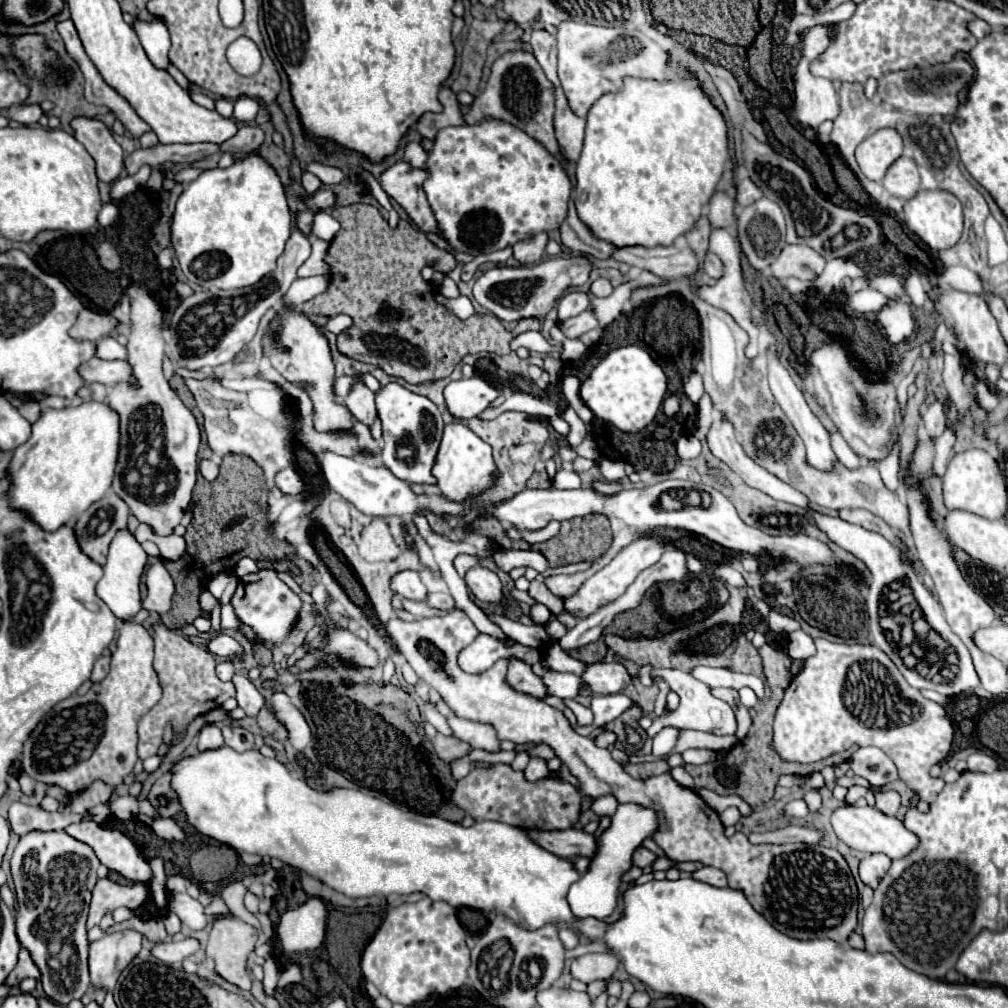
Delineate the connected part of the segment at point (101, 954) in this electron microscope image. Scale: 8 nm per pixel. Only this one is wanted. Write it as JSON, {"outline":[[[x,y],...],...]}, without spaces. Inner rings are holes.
{"outline":[[[139,931],[105,933],[89,947],[89,973],[93,987],[111,991],[123,969],[139,955],[143,935]]]}

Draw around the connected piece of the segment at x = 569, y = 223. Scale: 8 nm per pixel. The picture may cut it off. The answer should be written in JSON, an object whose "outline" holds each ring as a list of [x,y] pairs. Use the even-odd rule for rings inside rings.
{"outline":[[[569,201],[569,211],[565,217],[565,223],[561,223],[561,227],[559,227],[559,235],[561,235],[561,243],[571,251],[577,251],[577,253],[593,257],[593,259],[613,257],[615,247],[611,243],[599,241],[591,235],[591,231],[579,221],[573,201]]]}

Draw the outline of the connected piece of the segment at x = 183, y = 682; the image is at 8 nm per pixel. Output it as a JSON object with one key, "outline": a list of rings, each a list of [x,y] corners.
{"outline":[[[153,625],[153,639],[155,639],[155,661],[153,669],[159,677],[163,687],[161,701],[141,717],[139,721],[139,757],[147,759],[157,753],[159,745],[163,743],[163,727],[171,721],[177,725],[177,735],[185,733],[189,723],[211,709],[221,707],[221,703],[229,697],[235,697],[235,685],[231,681],[217,679],[215,673],[215,655],[211,655],[205,647],[191,643],[187,637],[167,629],[165,625]]]}

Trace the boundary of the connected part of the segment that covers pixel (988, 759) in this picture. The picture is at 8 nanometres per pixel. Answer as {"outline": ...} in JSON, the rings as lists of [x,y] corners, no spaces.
{"outline":[[[973,753],[967,757],[967,765],[971,771],[979,771],[979,773],[993,773],[997,769],[997,761],[993,755],[987,753]]]}

